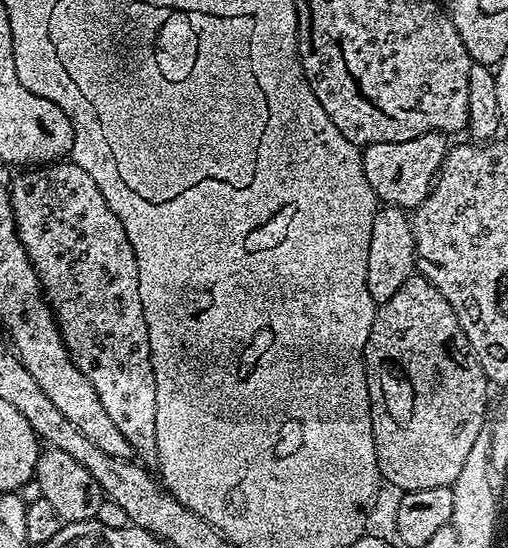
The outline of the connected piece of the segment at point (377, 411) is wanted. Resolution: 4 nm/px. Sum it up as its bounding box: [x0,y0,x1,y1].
[363,275,489,493]

